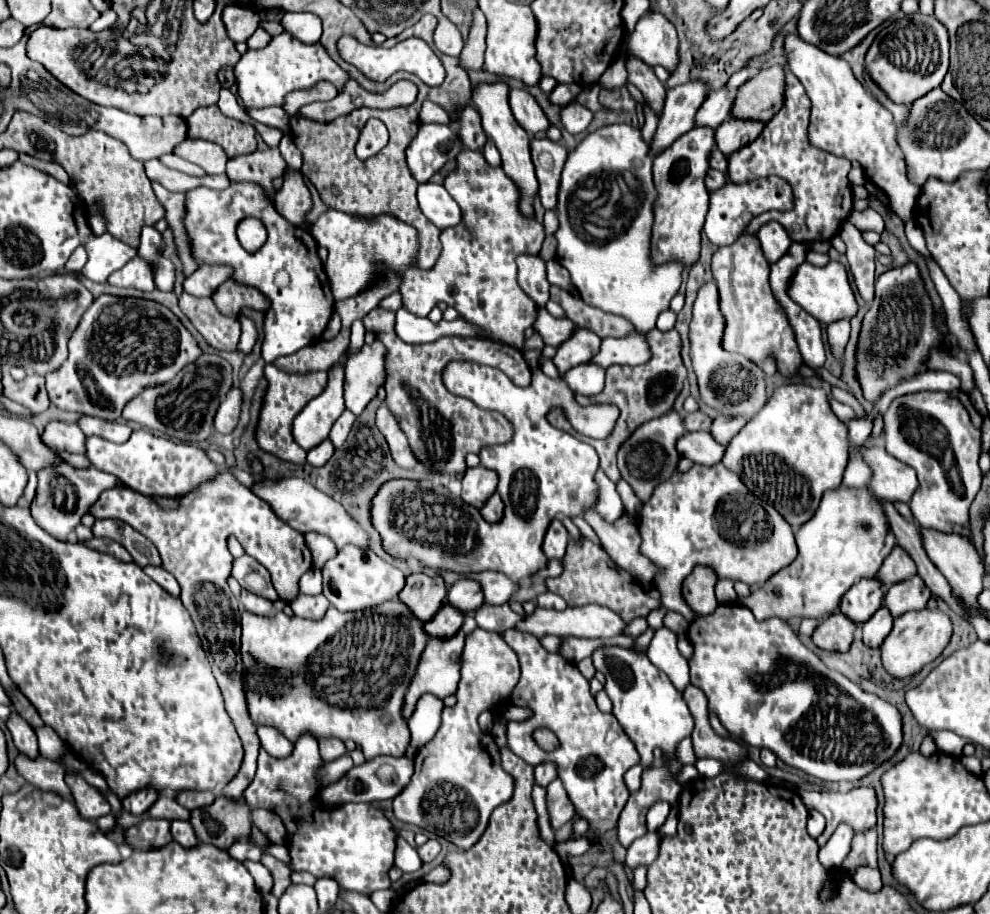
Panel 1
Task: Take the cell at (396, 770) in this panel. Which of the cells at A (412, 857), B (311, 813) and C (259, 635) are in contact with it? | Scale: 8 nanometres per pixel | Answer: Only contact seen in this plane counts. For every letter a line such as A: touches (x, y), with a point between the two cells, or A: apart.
A: apart
B: touches (343, 803)
C: touches (385, 755)

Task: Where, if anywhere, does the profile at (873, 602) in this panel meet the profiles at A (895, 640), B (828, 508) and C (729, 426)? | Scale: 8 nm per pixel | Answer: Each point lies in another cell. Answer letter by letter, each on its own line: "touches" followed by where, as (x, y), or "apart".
A: apart
B: touches (850, 588)
C: apart

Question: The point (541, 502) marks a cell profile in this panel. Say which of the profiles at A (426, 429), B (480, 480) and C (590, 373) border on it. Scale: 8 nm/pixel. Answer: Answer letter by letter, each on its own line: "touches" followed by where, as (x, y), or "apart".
A: touches (481, 407)
B: touches (492, 471)
C: touches (566, 385)

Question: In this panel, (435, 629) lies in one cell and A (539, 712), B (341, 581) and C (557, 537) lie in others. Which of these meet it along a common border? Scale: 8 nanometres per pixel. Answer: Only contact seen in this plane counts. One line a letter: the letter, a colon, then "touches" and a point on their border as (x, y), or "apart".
A: apart
B: apart
C: apart

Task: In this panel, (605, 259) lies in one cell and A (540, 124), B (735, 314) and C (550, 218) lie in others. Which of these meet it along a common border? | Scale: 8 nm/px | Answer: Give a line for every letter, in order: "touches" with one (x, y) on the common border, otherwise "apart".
A: apart
B: apart
C: touches (558, 221)

